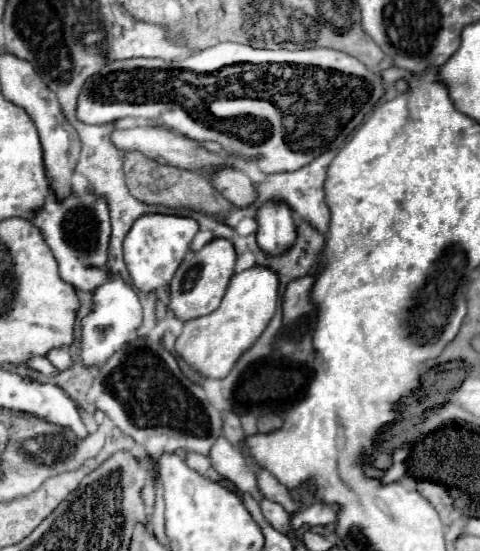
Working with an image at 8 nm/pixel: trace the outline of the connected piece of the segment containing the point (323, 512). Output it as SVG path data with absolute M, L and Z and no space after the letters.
M315 502L309 508L303 508L301 512L293 514L291 526L295 530L297 528L303 528L305 524L309 524L309 526L319 526L319 524L325 526L325 524L335 522L335 518L337 518L337 506L327 506L327 504Z

